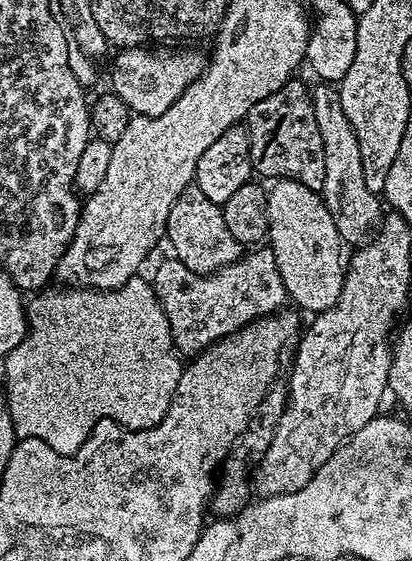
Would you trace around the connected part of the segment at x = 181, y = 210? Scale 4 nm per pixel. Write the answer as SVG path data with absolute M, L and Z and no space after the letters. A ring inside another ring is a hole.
M195 183L187 185L182 195L178 195L174 207L170 207L166 241L176 252L173 253L175 260L195 273L213 273L234 263L242 255L242 246L226 227L223 208L206 199Z

